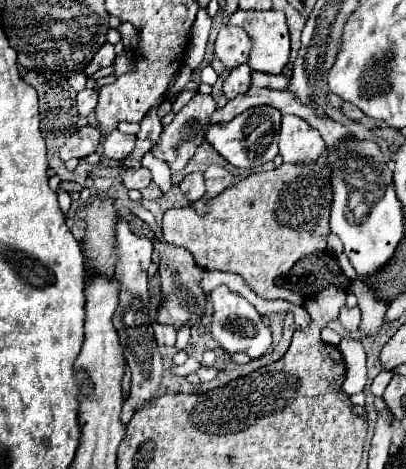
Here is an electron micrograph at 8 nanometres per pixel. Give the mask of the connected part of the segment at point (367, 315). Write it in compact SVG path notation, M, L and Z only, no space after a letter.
M353 279L349 291L355 293L357 297L357 305L361 309L361 333L363 335L375 335L379 333L381 325L383 325L383 319L385 319L385 311L387 311L387 305L377 299L371 289L361 281L361 279Z

